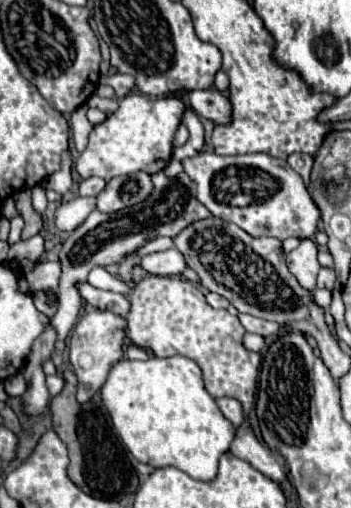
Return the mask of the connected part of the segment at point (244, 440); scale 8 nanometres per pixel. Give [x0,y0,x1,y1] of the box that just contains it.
[231,421,289,483]

